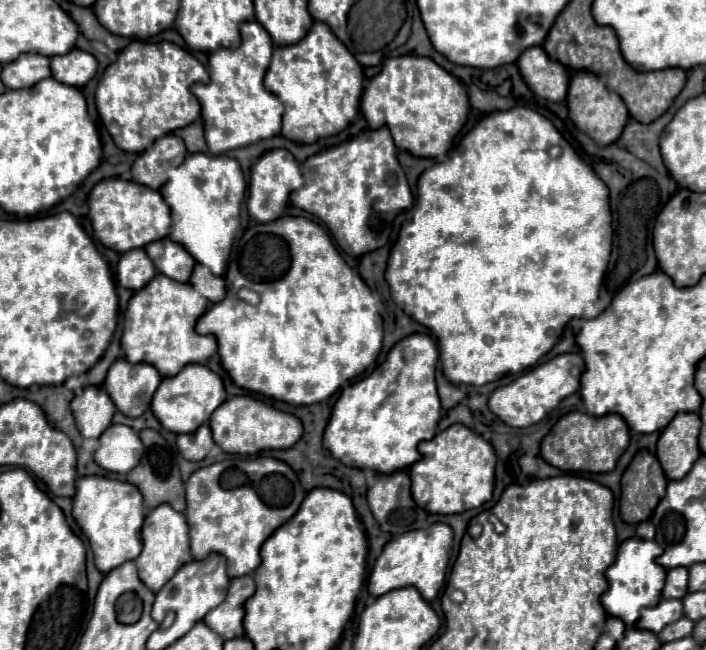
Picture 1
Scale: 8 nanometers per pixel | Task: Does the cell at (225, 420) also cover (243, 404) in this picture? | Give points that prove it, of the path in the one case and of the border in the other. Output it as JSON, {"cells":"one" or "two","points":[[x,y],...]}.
{"cells":"one","points":[[227,405]]}

